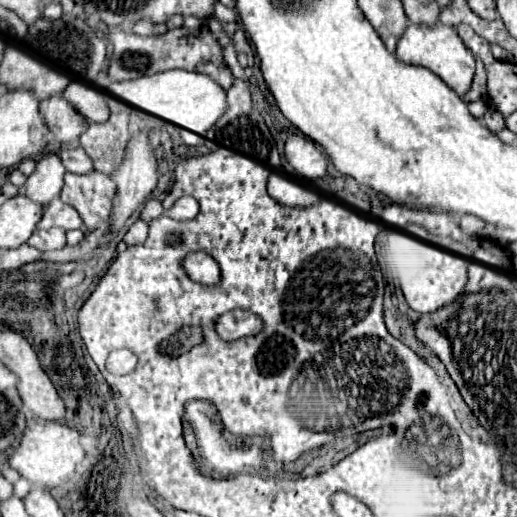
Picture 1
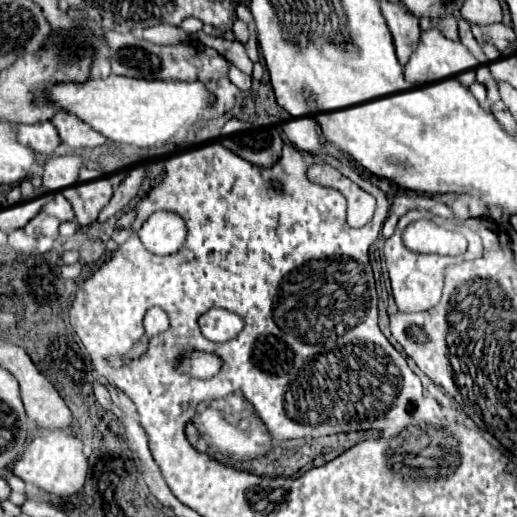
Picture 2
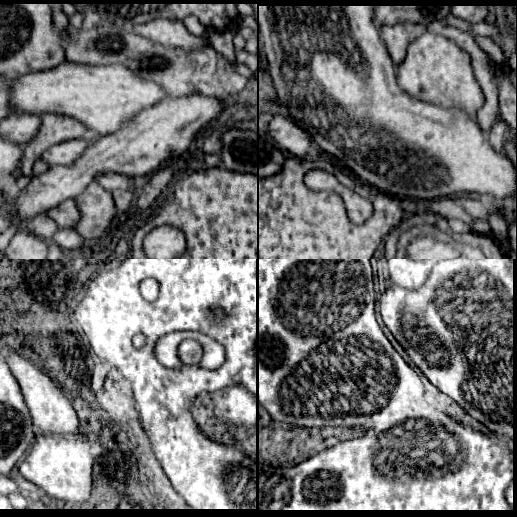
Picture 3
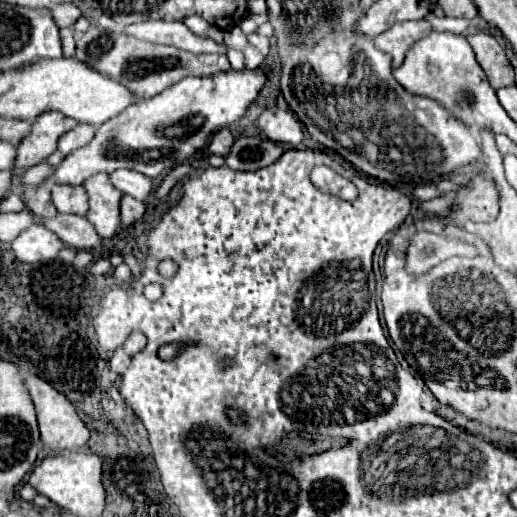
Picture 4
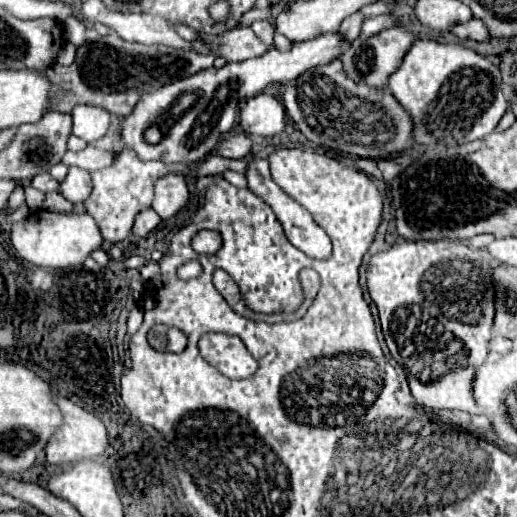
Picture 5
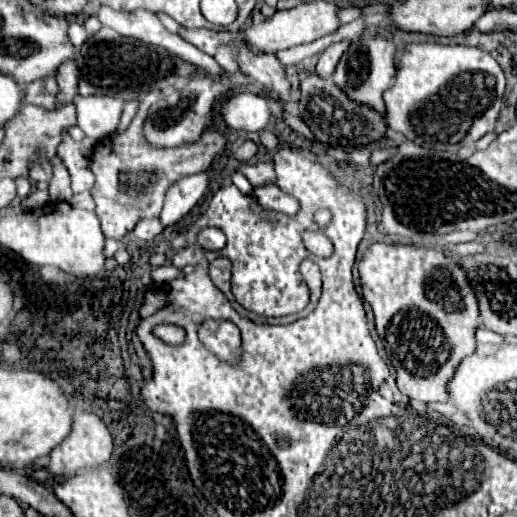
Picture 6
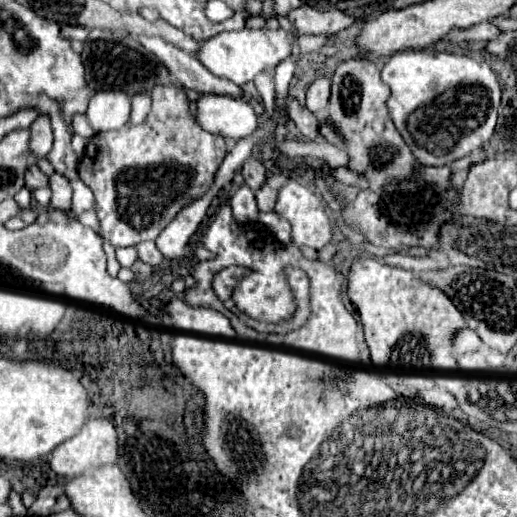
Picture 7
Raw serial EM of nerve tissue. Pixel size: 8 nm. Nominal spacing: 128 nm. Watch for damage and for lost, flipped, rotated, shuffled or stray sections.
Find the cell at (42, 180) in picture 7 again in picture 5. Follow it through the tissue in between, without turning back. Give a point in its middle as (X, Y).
(45, 182)

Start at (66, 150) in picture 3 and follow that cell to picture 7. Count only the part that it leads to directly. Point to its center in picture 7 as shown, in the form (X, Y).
(109, 111)

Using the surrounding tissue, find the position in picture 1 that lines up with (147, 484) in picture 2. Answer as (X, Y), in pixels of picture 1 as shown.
(150, 483)

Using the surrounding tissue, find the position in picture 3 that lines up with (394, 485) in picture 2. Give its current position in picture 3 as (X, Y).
(390, 479)

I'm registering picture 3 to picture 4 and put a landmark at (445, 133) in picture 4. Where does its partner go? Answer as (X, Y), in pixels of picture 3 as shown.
(444, 139)

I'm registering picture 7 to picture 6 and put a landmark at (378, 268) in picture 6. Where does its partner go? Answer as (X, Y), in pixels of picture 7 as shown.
(376, 285)

